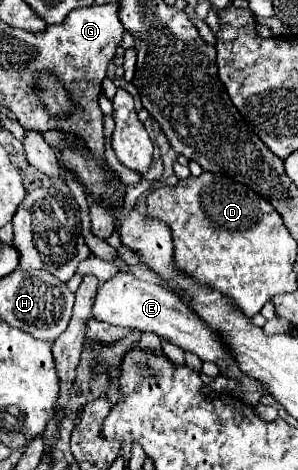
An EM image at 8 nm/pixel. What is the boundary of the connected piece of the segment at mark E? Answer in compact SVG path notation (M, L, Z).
M118 273L114 279L106 281L100 285L94 307L92 307L92 317L110 325L120 325L120 327L130 327L130 329L140 329L140 331L154 331L160 337L170 339L184 351L196 353L202 361L216 361L220 359L218 367L232 367L232 359L220 351L220 343L204 331L204 323L188 311L186 305L178 301L178 297L172 291L166 291L160 285L144 283L138 281L132 273Z

